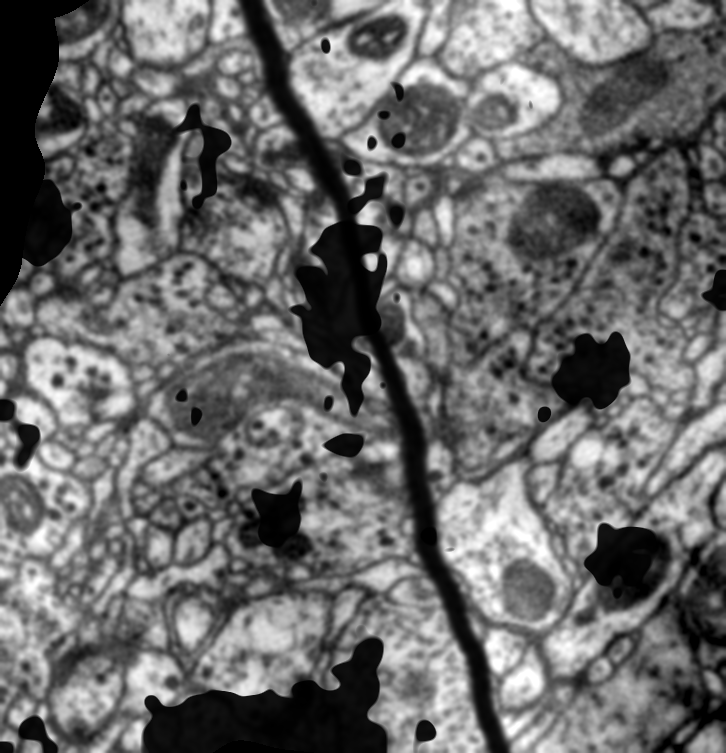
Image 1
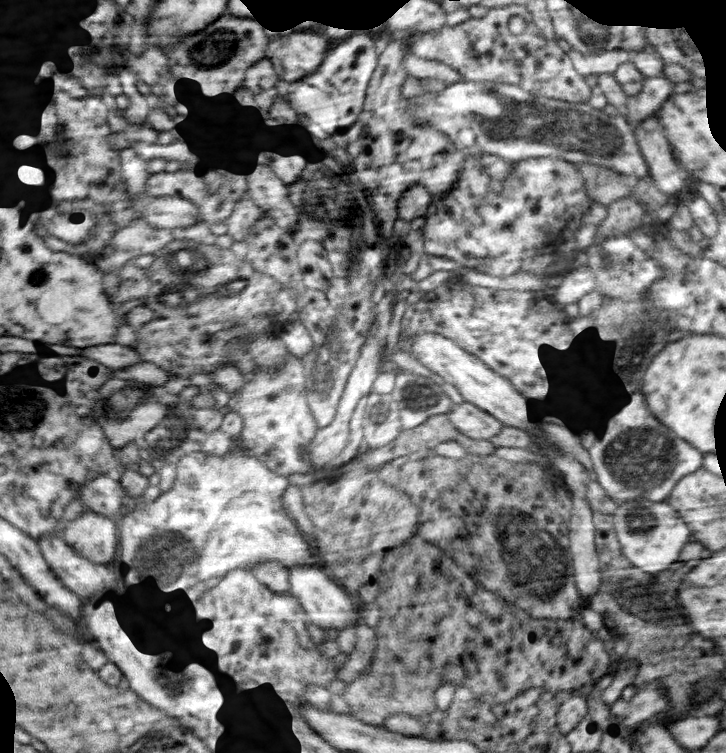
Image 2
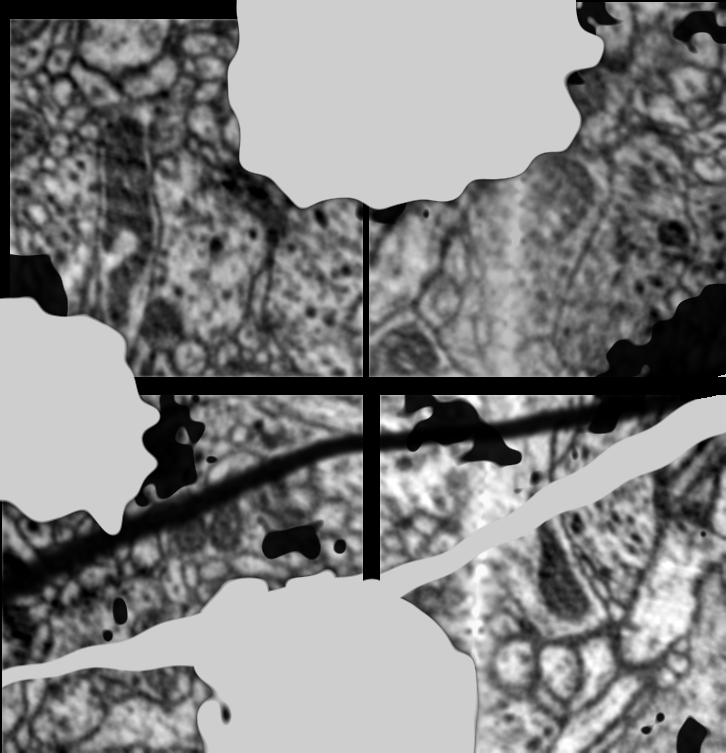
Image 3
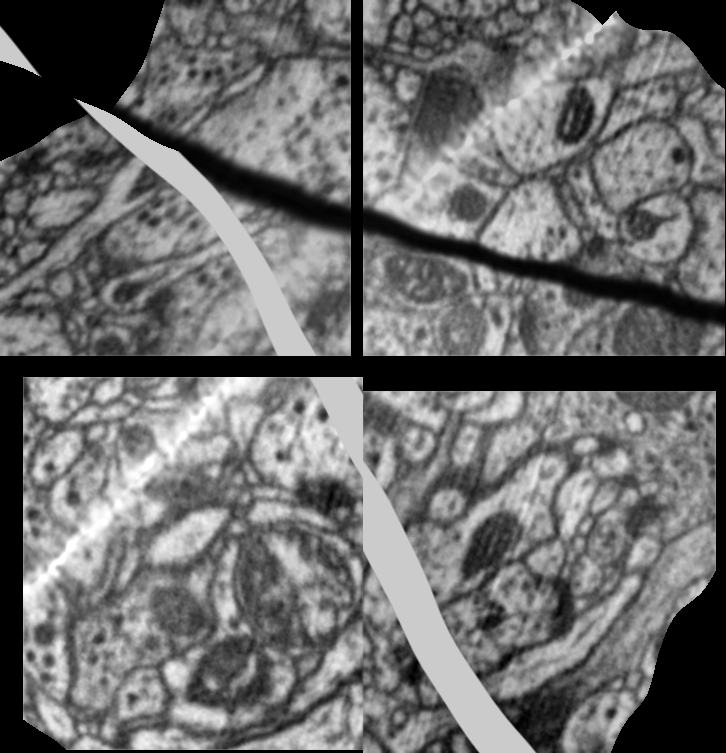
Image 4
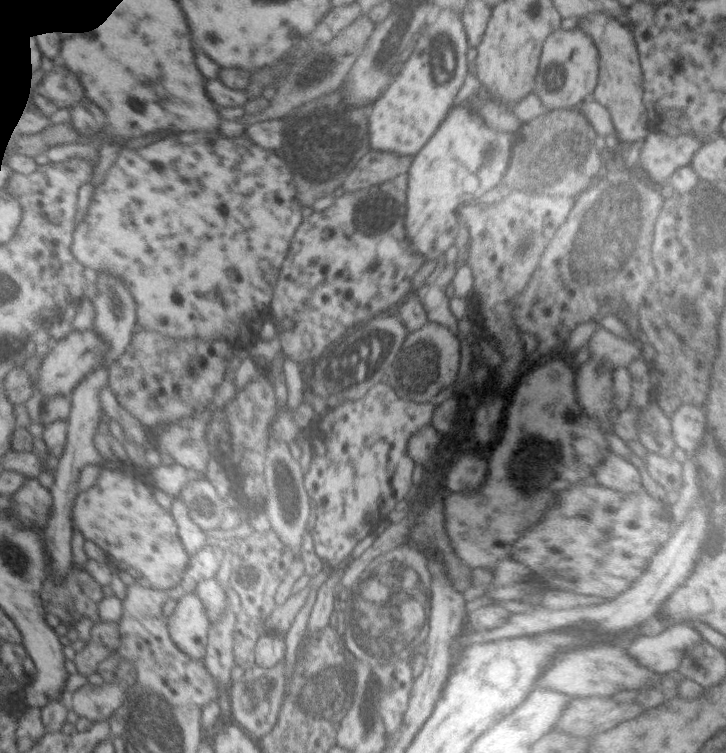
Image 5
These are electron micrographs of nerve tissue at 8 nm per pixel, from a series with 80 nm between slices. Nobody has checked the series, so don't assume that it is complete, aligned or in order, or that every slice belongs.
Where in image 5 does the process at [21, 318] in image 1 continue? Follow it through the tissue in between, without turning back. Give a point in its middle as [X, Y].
[2, 219]

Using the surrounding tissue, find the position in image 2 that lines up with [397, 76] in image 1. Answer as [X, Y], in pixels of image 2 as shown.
[694, 438]

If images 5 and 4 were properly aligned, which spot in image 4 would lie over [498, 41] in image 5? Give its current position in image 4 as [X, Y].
[621, 154]

